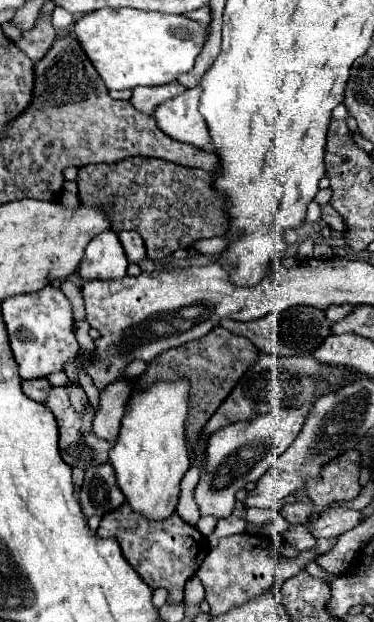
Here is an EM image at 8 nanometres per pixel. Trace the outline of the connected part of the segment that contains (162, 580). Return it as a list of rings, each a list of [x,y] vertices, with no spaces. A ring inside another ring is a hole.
[[[125,502],[125,506],[121,506],[119,510],[113,510],[103,516],[97,536],[117,538],[119,546],[123,550],[123,556],[139,572],[139,576],[151,588],[165,588],[169,592],[167,602],[181,604],[185,582],[197,572],[197,568],[205,560],[205,552],[209,552],[209,544],[207,544],[205,536],[195,526],[187,524],[177,514],[167,518],[167,530],[161,528],[161,523],[163,522],[153,522],[153,520],[147,520],[145,516],[139,516]]]

